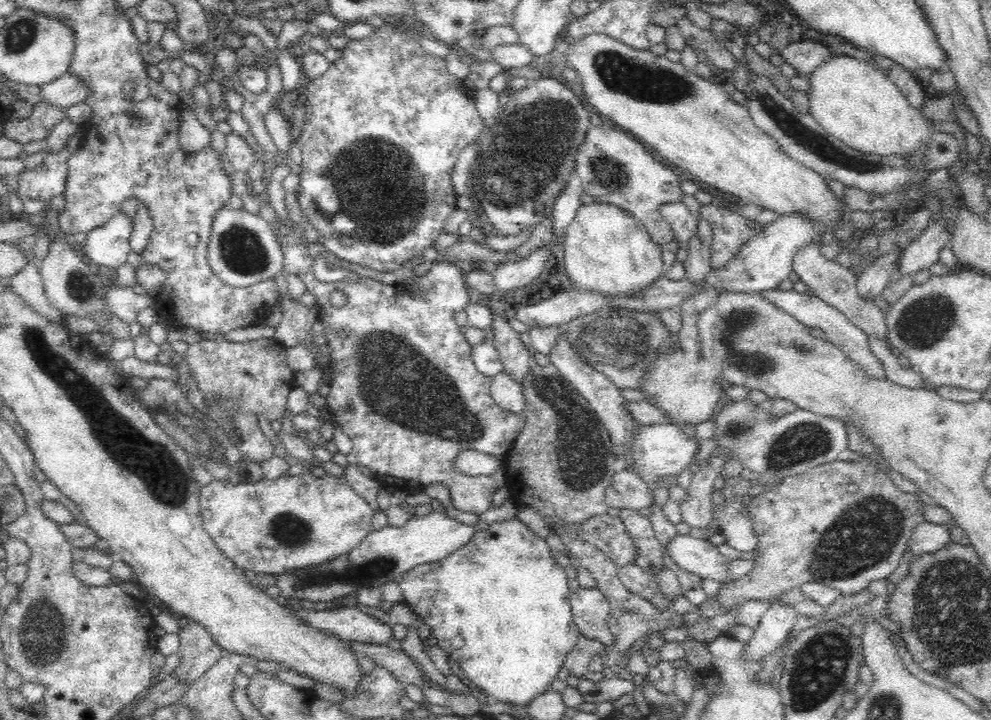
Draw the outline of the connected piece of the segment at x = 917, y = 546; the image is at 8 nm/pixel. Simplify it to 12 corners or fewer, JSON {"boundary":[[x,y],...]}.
{"boundary":[[922,522],[912,532],[912,562],[950,541],[953,524]]}

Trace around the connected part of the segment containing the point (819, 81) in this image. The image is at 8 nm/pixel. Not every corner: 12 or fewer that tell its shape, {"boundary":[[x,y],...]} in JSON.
{"boundary":[[822,62],[808,113],[864,154],[912,154],[930,125],[872,62]]}

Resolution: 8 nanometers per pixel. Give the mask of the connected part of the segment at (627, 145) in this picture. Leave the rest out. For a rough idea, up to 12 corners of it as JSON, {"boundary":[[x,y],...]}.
{"boundary":[[590,125],[575,156],[585,194],[674,233],[659,208],[680,173],[616,128]]}

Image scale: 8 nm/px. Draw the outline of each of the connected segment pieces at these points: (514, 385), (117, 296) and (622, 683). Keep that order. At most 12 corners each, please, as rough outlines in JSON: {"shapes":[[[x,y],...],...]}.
{"shapes":[[[503,370],[493,376],[494,403],[518,414],[526,410],[521,384]],[[106,282],[104,302],[126,328],[139,310],[154,306],[149,294],[137,294]],[[581,677],[577,685],[585,702],[601,703],[630,694],[630,679],[593,681]]]}

